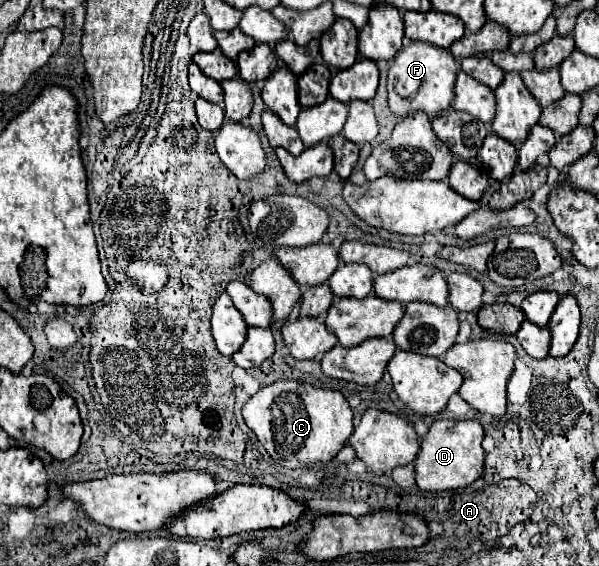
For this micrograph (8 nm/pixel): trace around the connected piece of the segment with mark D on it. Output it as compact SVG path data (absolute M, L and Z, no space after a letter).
M439 419L429 427L429 433L421 441L421 451L415 459L415 483L421 491L445 491L471 485L483 473L485 451L481 447L483 427L473 421Z

